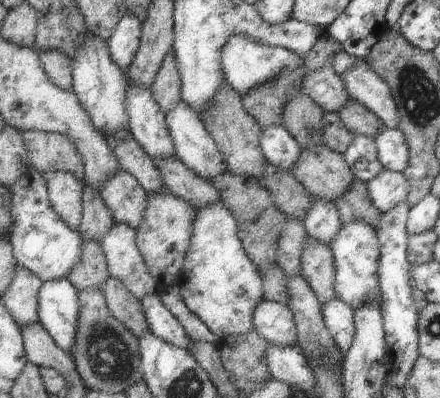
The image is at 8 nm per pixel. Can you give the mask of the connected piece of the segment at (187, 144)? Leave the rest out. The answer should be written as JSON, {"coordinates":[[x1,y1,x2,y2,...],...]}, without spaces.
{"coordinates":[[179,101,172,111,165,113,165,116,176,156,185,164,186,168,200,176,202,180,205,179,209,182,227,172,224,156,204,127,204,122,192,108,189,108,183,101]]}

